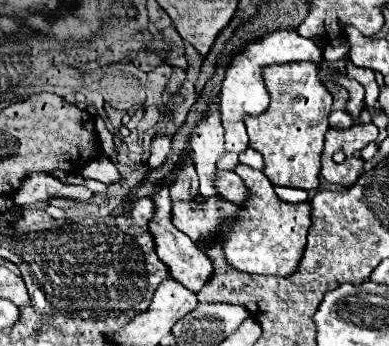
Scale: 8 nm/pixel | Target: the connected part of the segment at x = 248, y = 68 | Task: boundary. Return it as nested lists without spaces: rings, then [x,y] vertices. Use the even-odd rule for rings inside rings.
[[[274,31],[266,35],[264,39],[256,43],[248,43],[246,49],[234,57],[232,65],[226,71],[226,79],[222,83],[220,91],[220,113],[222,113],[222,125],[226,131],[226,155],[218,161],[218,169],[224,171],[234,171],[236,165],[240,163],[238,157],[244,149],[248,149],[248,135],[246,135],[246,125],[244,117],[258,113],[264,113],[270,105],[268,89],[264,85],[264,67],[268,65],[284,65],[284,63],[294,63],[294,61],[322,62],[323,50],[318,48],[310,39],[300,37],[296,31]],[[238,141],[238,145],[234,143]]]

